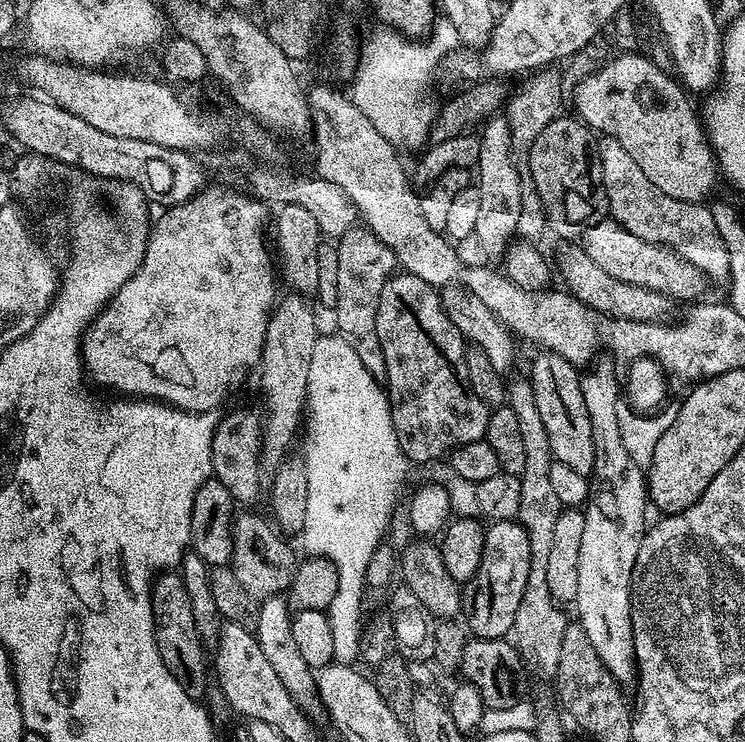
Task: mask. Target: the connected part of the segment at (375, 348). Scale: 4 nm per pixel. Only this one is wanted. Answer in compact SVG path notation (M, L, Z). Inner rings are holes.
M353 230L335 245L337 304L334 309L339 335L348 340L362 360L366 370L378 382L384 380L386 366L382 346L376 333L378 298L382 298L382 286L391 280L397 271L396 255L369 230Z

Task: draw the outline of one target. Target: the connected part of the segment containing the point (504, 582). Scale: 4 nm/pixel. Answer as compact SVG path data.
M497 520L489 523L484 530L482 562L474 577L474 585L480 591L480 604L485 618L476 621L476 627L470 630L478 640L503 640L514 625L523 592L527 588L527 574L530 570L530 538L527 530L516 520Z

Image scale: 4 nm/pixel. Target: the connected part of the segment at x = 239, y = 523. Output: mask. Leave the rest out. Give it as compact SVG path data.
M252 514L237 515L233 521L232 542L230 567L252 599L261 602L283 595L289 589L298 567L298 557L268 520L266 522Z

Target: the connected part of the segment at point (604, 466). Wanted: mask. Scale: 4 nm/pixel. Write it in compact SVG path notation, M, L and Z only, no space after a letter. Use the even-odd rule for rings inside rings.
M595 368L580 379L594 439L595 466L592 475L594 489L583 509L585 520L574 609L578 612L577 621L586 630L598 658L610 670L617 684L627 688L638 678L633 644L632 578L638 550L648 528L647 479L641 463L626 450L620 426L622 390L619 377L617 380L614 373Z

